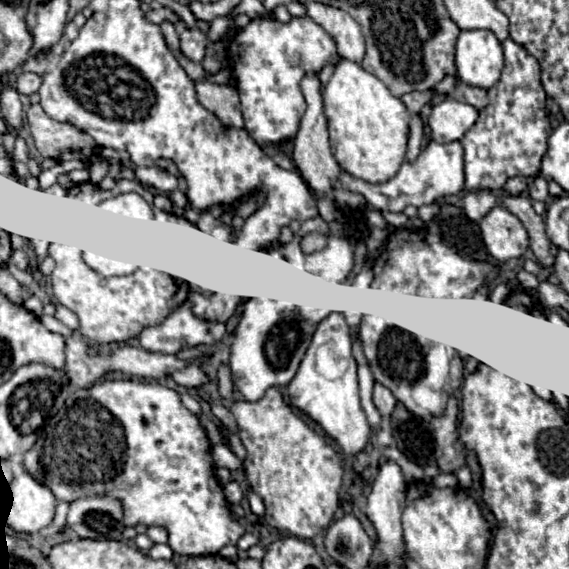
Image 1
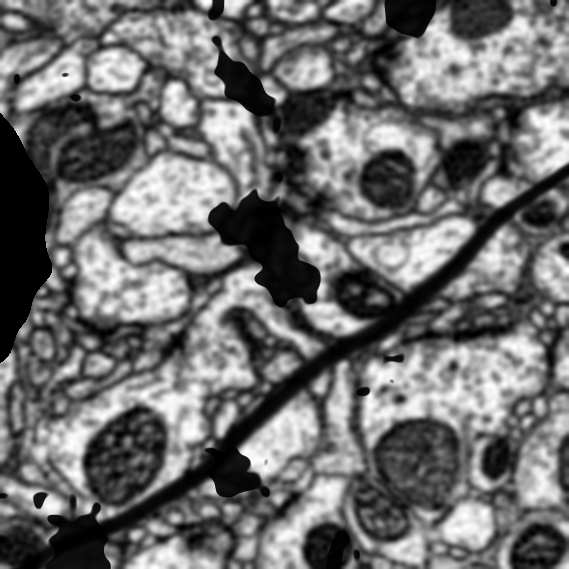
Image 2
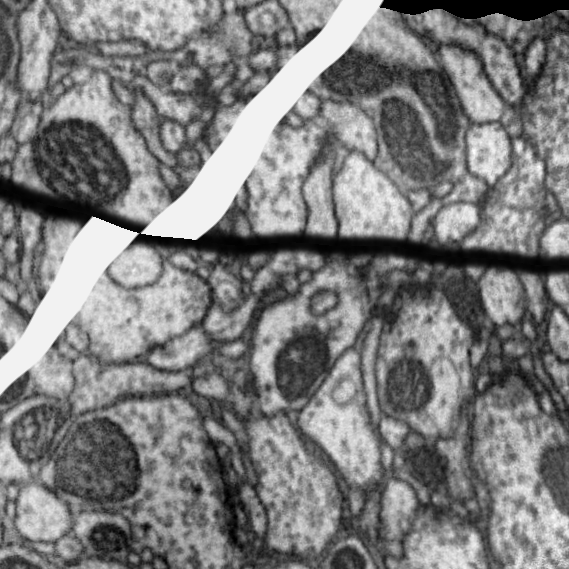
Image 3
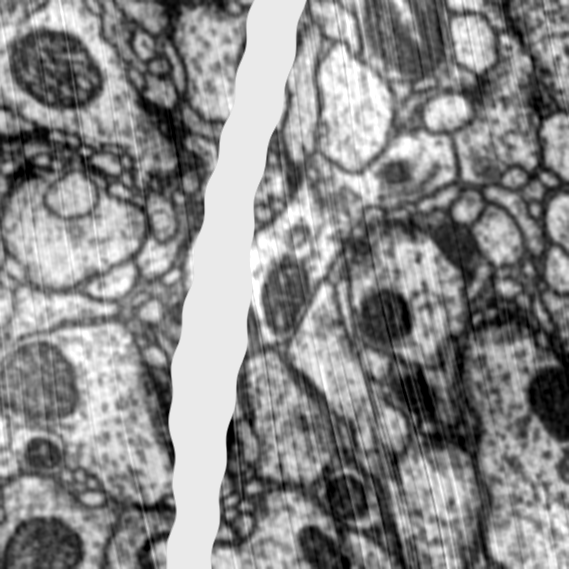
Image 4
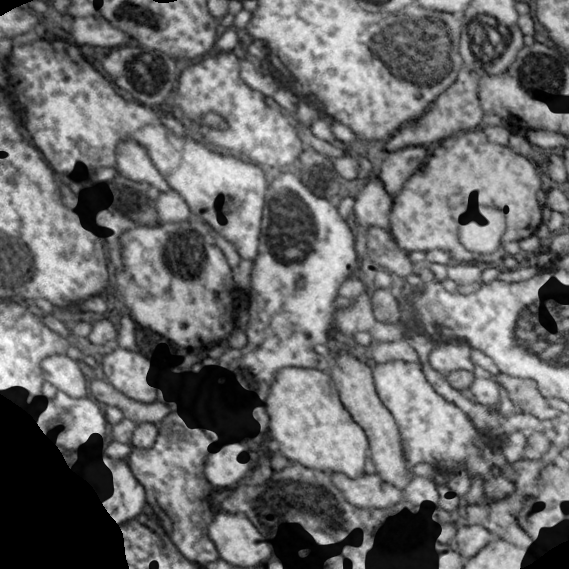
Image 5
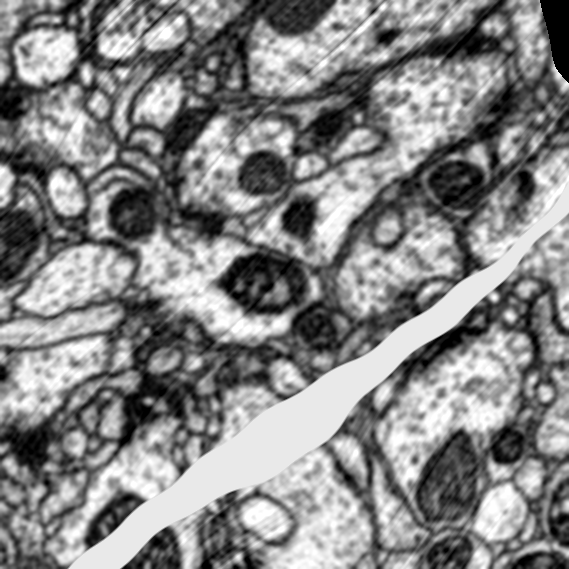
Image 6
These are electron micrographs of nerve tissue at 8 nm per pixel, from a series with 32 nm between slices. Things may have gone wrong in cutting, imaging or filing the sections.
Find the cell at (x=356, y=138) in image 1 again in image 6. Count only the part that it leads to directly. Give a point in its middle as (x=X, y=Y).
(x=80, y=276)

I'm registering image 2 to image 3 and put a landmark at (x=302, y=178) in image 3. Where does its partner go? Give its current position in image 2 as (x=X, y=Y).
(x=125, y=266)

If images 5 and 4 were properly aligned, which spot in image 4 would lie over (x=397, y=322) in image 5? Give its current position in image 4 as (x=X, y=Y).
(x=189, y=151)

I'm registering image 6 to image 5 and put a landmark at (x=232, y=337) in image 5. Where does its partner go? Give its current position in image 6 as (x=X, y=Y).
(x=178, y=212)

